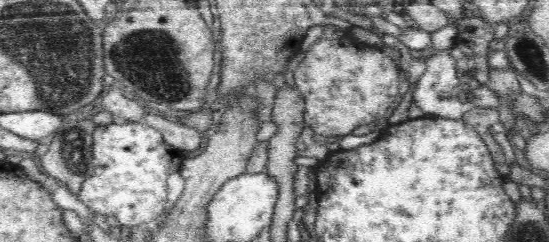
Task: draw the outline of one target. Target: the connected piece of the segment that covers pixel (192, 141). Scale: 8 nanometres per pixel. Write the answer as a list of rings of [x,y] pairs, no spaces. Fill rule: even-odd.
[[[146,113],[141,122],[155,128],[163,135],[165,142],[182,152],[192,152],[200,148],[202,135],[193,127],[184,125],[182,121]]]

